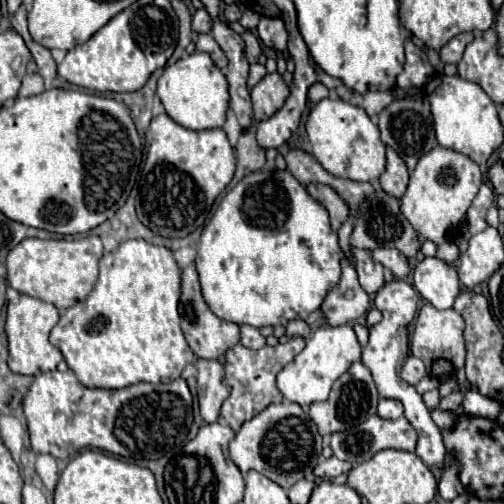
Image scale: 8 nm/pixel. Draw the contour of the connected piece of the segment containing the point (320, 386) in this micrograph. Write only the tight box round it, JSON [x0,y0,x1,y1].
[278,324,362,412]

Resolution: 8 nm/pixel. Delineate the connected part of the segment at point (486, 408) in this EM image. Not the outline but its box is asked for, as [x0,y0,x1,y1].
[462,390,500,420]

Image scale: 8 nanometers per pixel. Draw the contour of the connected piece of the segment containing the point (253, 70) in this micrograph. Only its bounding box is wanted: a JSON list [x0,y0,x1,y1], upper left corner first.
[248,64,266,86]

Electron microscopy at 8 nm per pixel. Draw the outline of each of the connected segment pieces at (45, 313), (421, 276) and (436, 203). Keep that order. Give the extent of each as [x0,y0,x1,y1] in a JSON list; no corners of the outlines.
[[6,296,62,376],[414,258,460,310],[400,146,482,244]]

